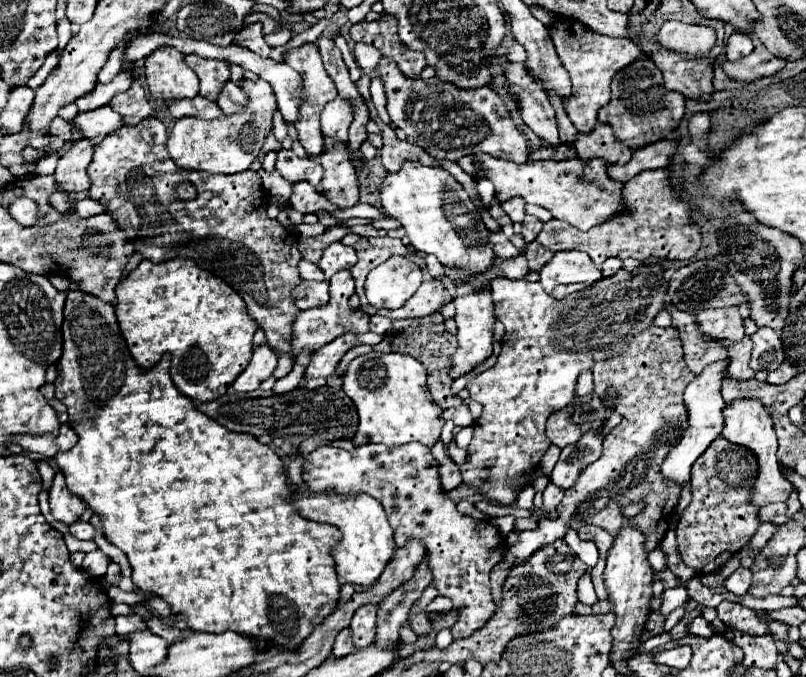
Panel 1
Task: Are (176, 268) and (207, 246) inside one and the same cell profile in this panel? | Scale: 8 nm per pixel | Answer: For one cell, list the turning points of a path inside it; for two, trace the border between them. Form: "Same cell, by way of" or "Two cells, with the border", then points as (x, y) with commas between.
Two cells, with the border (150, 261), (157, 264), (163, 261), (170, 261), (171, 259), (190, 259), (197, 265), (200, 265), (201, 269), (209, 270), (209, 273), (215, 275)

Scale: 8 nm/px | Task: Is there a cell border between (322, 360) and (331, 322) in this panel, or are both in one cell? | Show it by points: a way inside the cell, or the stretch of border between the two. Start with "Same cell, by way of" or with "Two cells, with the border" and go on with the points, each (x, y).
Two cells, with the border (312, 354), (320, 351), (325, 345), (337, 340), (337, 337), (345, 333), (354, 333), (356, 336), (360, 336), (370, 332)

